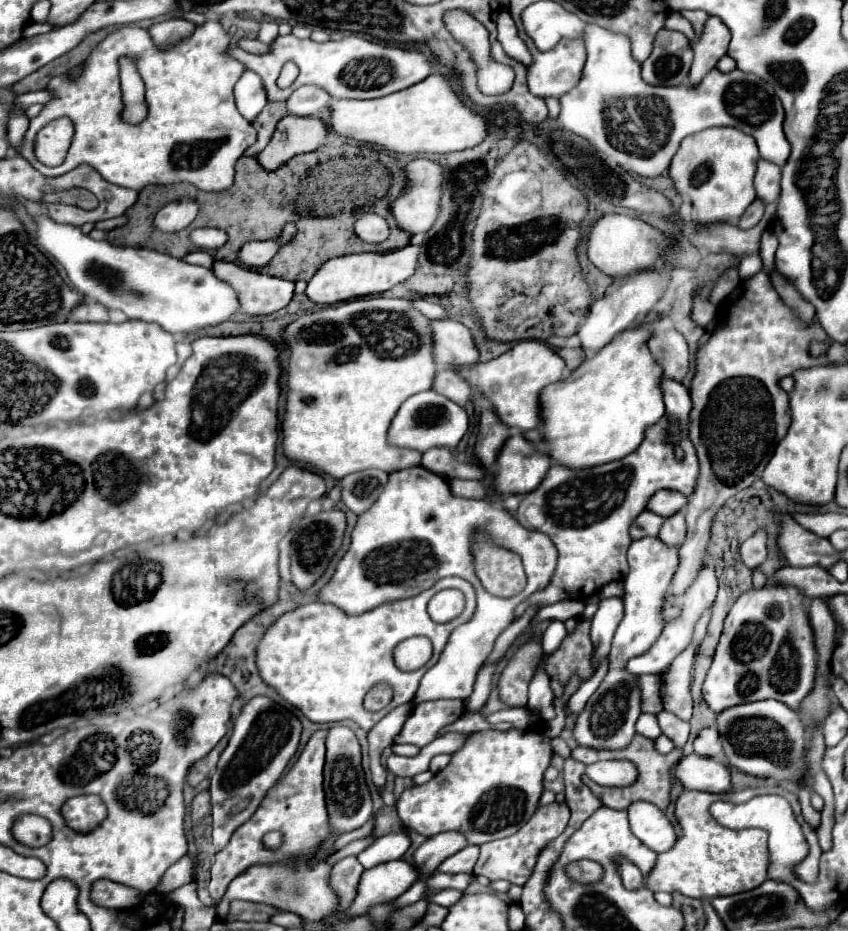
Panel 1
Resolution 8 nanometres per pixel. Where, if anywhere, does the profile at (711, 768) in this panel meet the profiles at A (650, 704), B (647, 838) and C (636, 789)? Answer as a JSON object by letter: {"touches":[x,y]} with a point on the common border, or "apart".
{"A":"apart","B":"apart","C":{"touches":[678,762]}}

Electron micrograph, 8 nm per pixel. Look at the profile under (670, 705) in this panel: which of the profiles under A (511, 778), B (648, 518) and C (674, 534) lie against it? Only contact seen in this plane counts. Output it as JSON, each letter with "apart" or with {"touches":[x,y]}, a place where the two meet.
{"A":"apart","B":"apart","C":"apart"}

